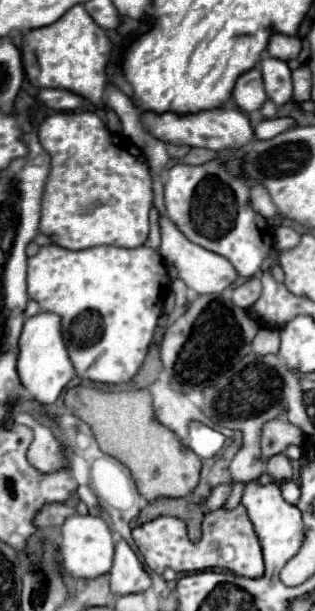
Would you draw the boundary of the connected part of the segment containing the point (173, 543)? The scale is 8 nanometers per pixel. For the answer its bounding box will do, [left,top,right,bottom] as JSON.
[133,504,263,578]

